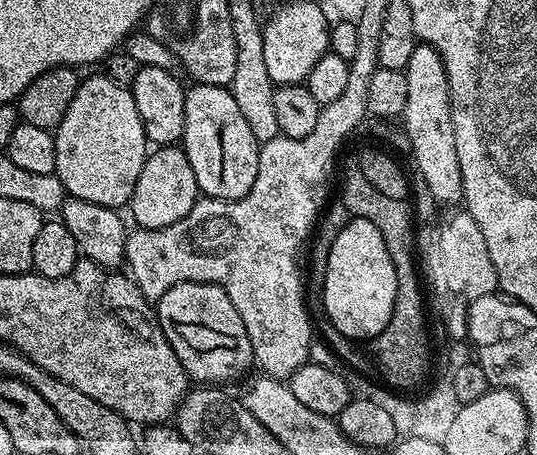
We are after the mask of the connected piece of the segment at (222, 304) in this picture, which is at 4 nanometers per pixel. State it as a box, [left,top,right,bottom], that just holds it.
[156,282,254,384]

